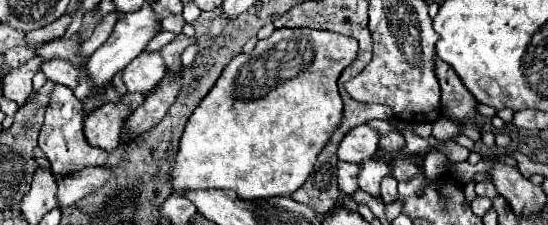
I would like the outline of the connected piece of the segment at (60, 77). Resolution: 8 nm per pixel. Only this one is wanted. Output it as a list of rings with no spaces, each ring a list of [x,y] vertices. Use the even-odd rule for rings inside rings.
[[[49,60],[49,62],[43,62],[41,72],[49,80],[53,80],[57,84],[63,84],[67,88],[75,88],[77,82],[79,82],[77,68],[73,64],[69,64],[69,62],[65,62],[65,60]]]

